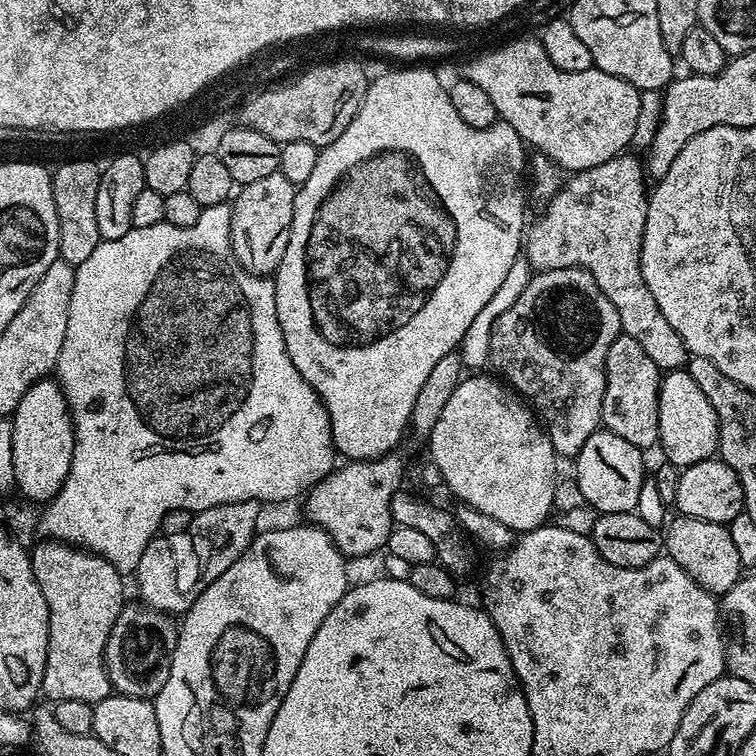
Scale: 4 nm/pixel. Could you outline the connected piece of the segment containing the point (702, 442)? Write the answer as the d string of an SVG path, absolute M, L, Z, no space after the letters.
M668 370L663 373L658 394L658 434L660 442L659 451L664 451L663 459L678 470L694 466L694 462L713 459L718 452L718 414L714 414L714 406L702 394L698 382L690 378L687 370Z

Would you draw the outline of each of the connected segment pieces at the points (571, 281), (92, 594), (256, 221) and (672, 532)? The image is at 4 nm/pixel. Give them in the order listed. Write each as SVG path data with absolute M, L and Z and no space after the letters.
M585 268L536 272L526 290L522 290L518 302L494 322L488 355L491 367L496 367L495 371L530 405L548 433L557 457L575 458L586 438L601 427L602 394L606 390L606 350L610 350L610 342L620 335L620 315L614 310L614 302L598 290L598 282L594 282L592 274Z
M45 539L44 544L40 544L35 549L31 549L32 569L34 570L34 578L38 582L38 586L42 586L42 594L46 598L46 606L48 607L48 653L46 654L46 670L42 678L42 692L45 697L49 696L49 701L73 700L74 702L86 702L95 706L102 698L113 695L114 689L108 671L104 665L104 651L106 650L106 642L110 638L110 630L114 626L114 622L118 618L118 614L126 606L124 600L124 580L125 577L115 568L109 560L103 560L97 552L89 552L87 550L77 550L73 545Z
M277 170L274 174L266 174L266 178L258 178L258 182L243 185L231 201L232 249L240 265L255 276L271 277L282 262L282 254L286 254L286 246L290 242L290 226L294 222L296 189L297 185L291 184Z
M677 515L675 519L672 525L667 525L668 532L666 528L663 533L666 555L678 562L678 566L682 566L682 570L686 570L686 574L690 574L690 578L694 578L694 582L698 582L698 586L707 592L728 592L730 586L740 581L742 569L738 562L738 549L734 546L727 527L714 522L702 522L702 518Z

